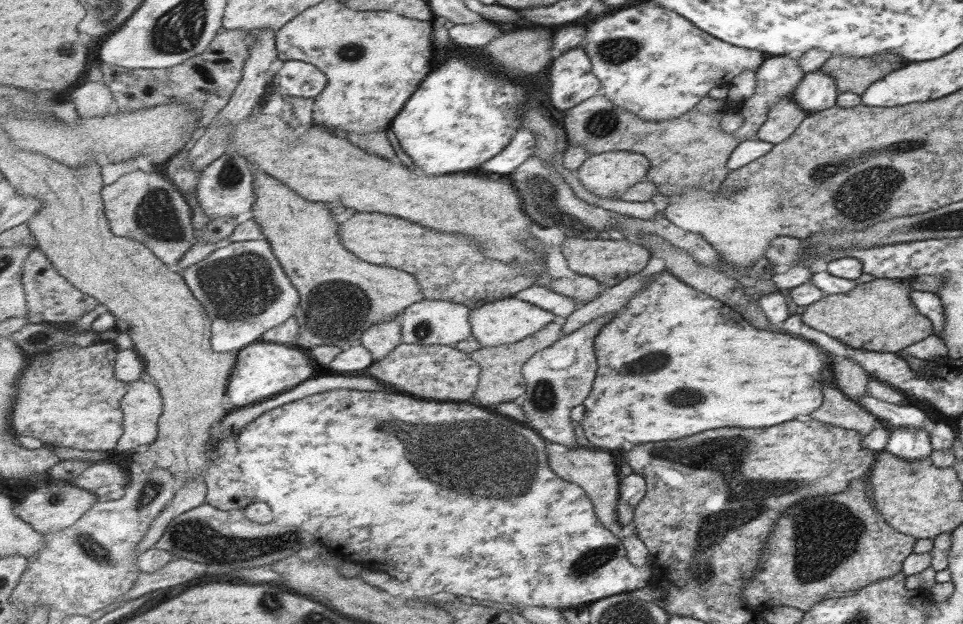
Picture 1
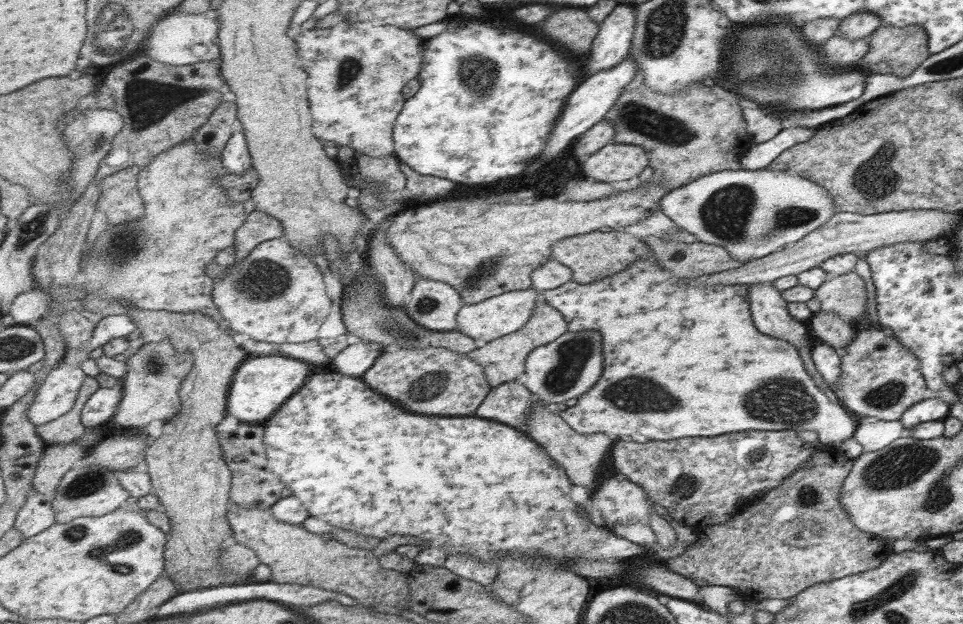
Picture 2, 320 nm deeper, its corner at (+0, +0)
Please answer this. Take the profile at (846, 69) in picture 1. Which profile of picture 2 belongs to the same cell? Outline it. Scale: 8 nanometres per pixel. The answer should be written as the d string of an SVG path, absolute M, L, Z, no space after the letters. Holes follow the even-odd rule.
M880 25L868 37L867 52L855 64L868 76L870 74L891 74L891 76L909 76L930 54L927 50L927 33L921 25L905 25L897 28Z

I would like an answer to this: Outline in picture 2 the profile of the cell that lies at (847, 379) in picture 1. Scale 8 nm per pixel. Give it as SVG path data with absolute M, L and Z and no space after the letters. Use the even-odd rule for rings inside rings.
M817 311L811 317L811 330L817 342L832 346L838 353L851 344L856 335L855 327L835 313Z

